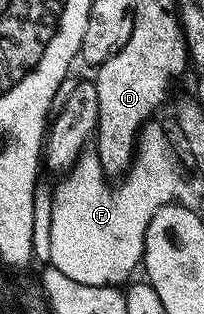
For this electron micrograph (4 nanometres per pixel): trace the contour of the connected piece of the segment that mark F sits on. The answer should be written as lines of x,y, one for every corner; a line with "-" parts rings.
155,121
148,122
147,126
143,128
139,136
139,142
135,149
135,157
131,160
131,168
128,169
126,175
122,176
122,178
116,182
119,184
117,184
112,191
107,188
107,183
109,183
108,176
103,174
103,166
101,165
98,155
95,153
81,154
79,159
72,164
70,170
66,172
65,177
67,177
67,180
65,180
56,191
53,191
52,229
50,230
50,252
52,255
49,258
49,263
56,266
57,269
61,269
62,273
65,273
66,277
69,277
70,280
79,281
84,285
118,287
126,284
128,280
134,276
131,274
133,274
135,270
137,272
140,270
143,262
143,250
145,249
145,237
147,236
147,230
149,229
149,221
153,221
153,217
164,205
174,204
176,200
178,200
175,198
178,197
179,190
183,187
183,175
179,172
179,159
175,156
175,151
171,148
171,143
167,140
166,133
155,124

